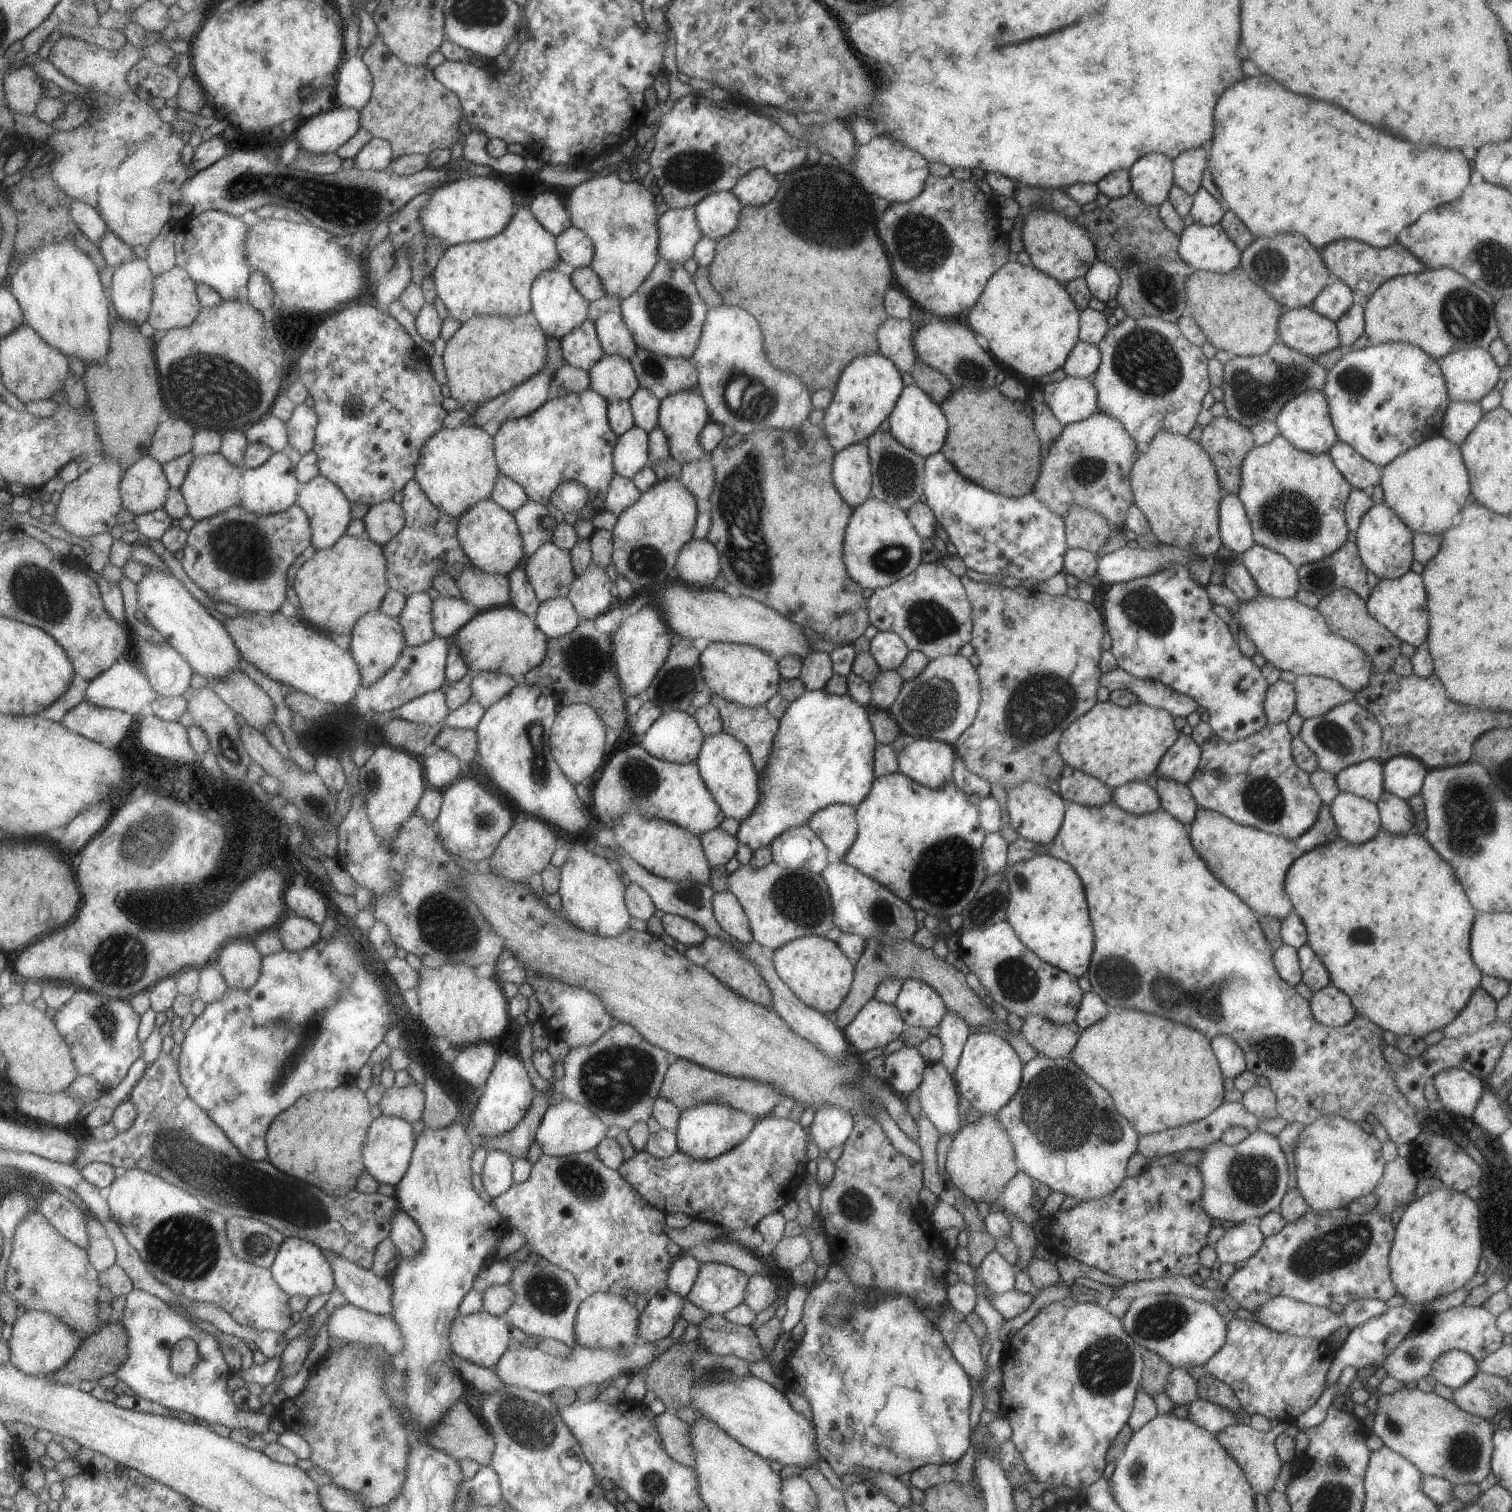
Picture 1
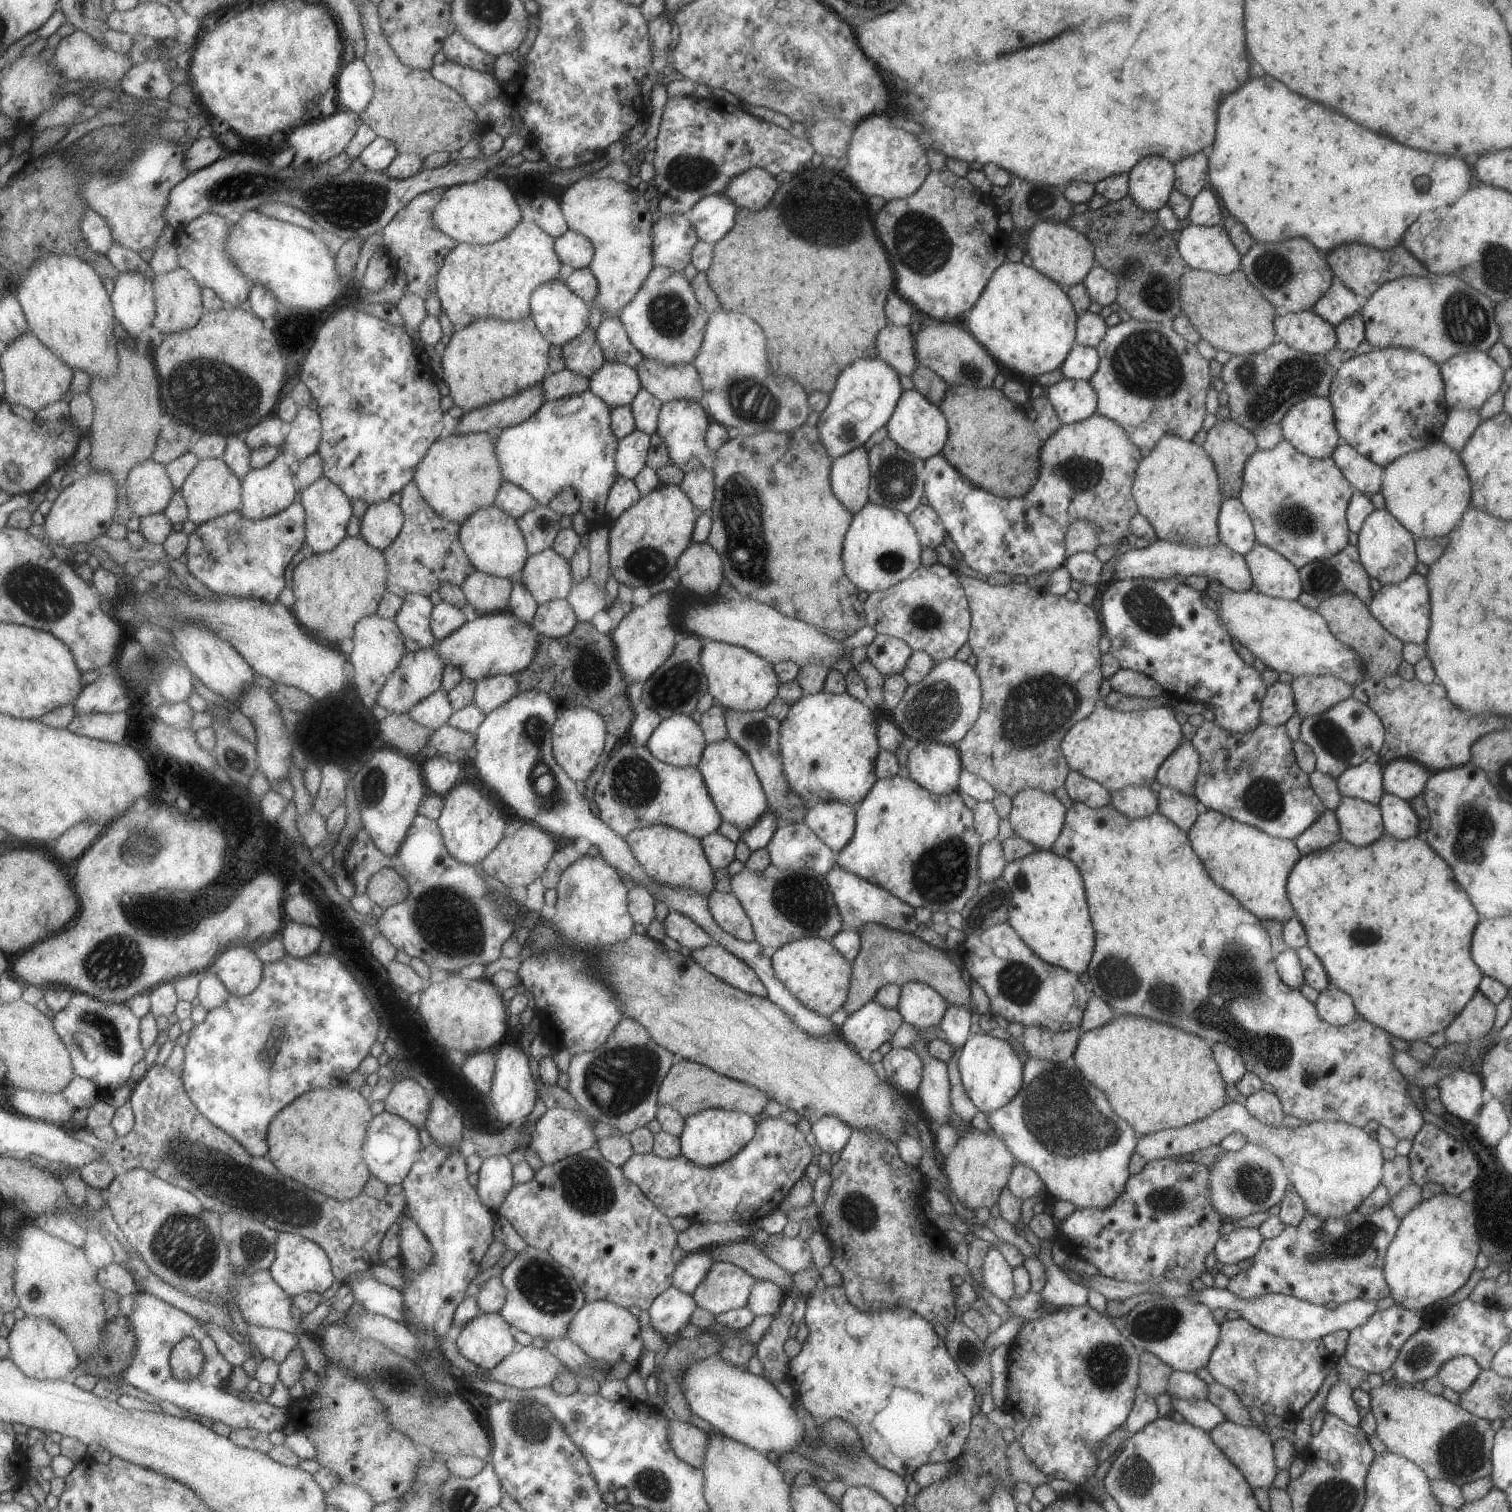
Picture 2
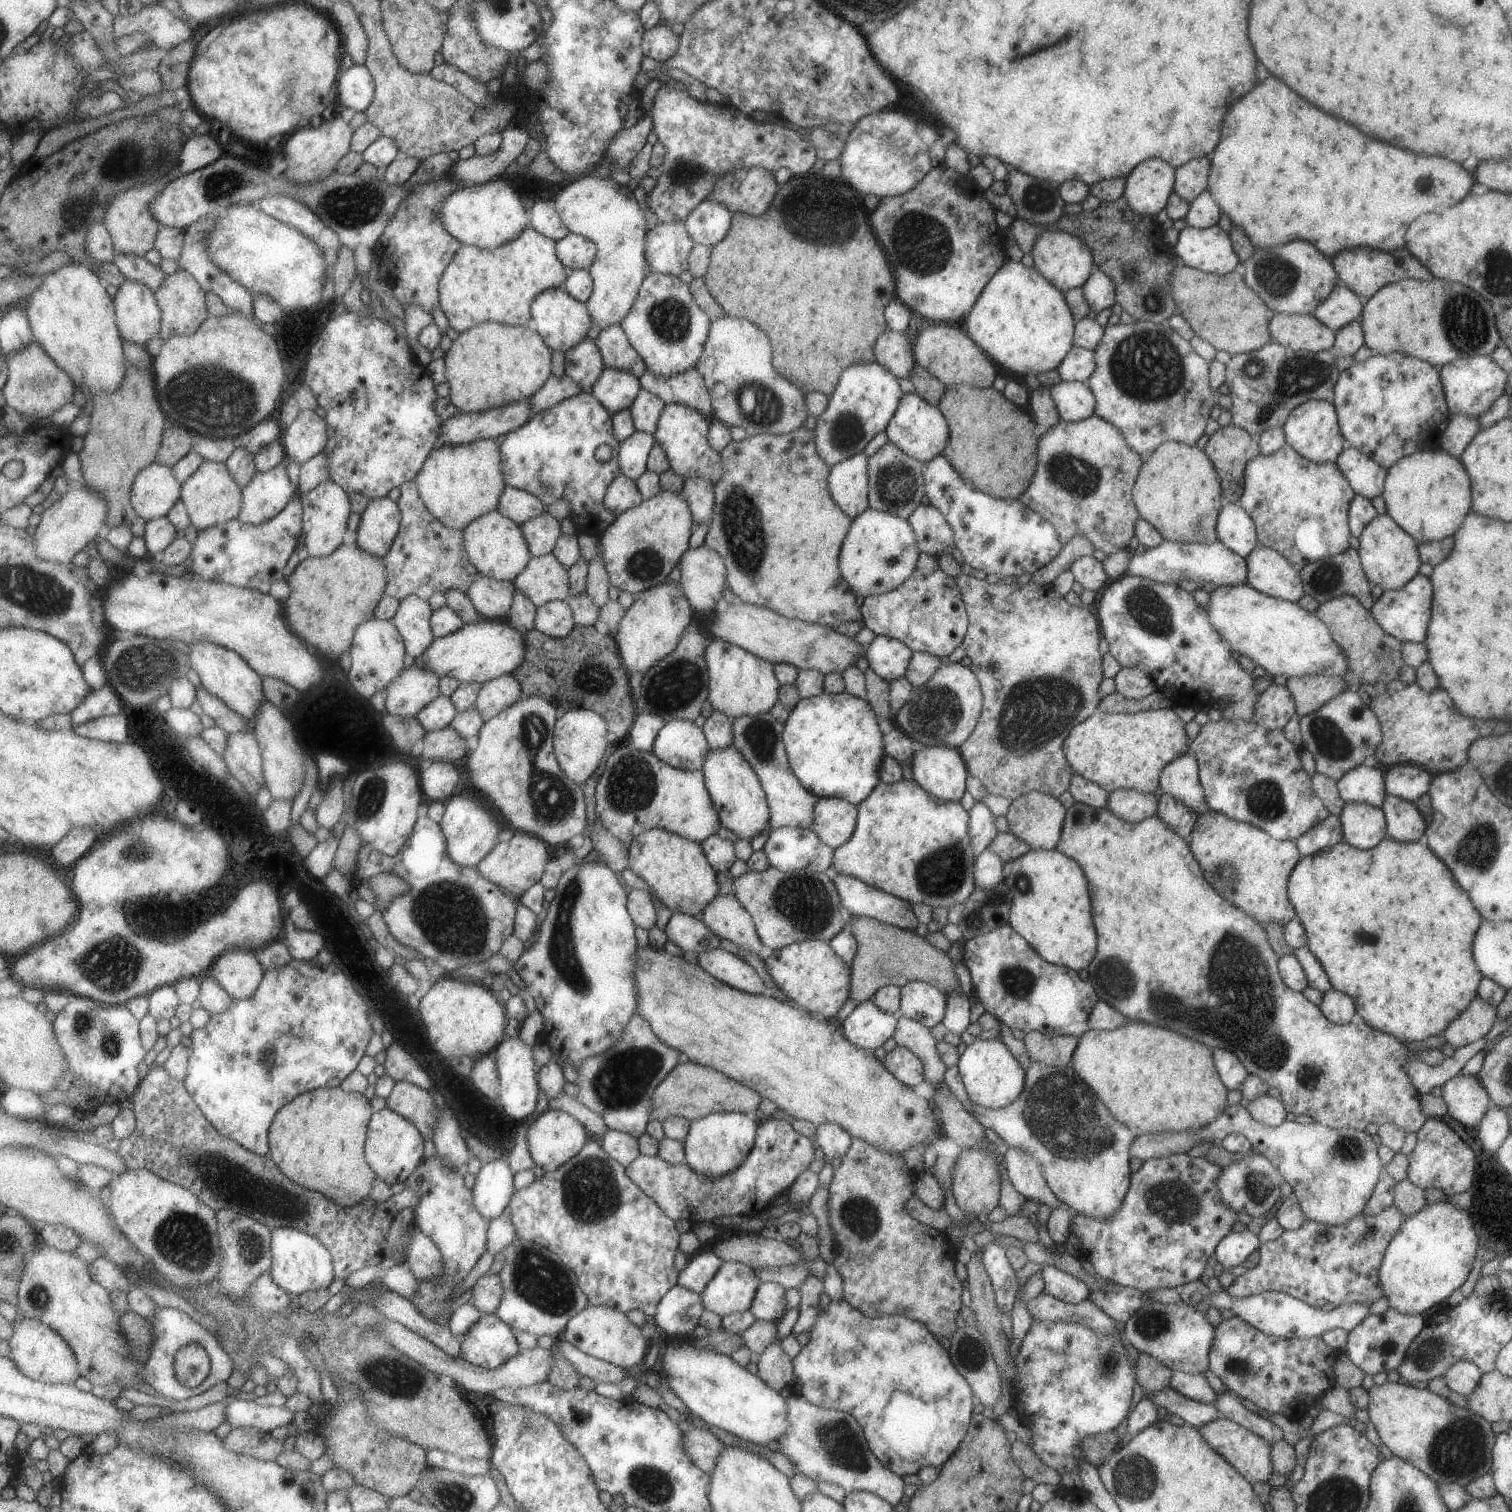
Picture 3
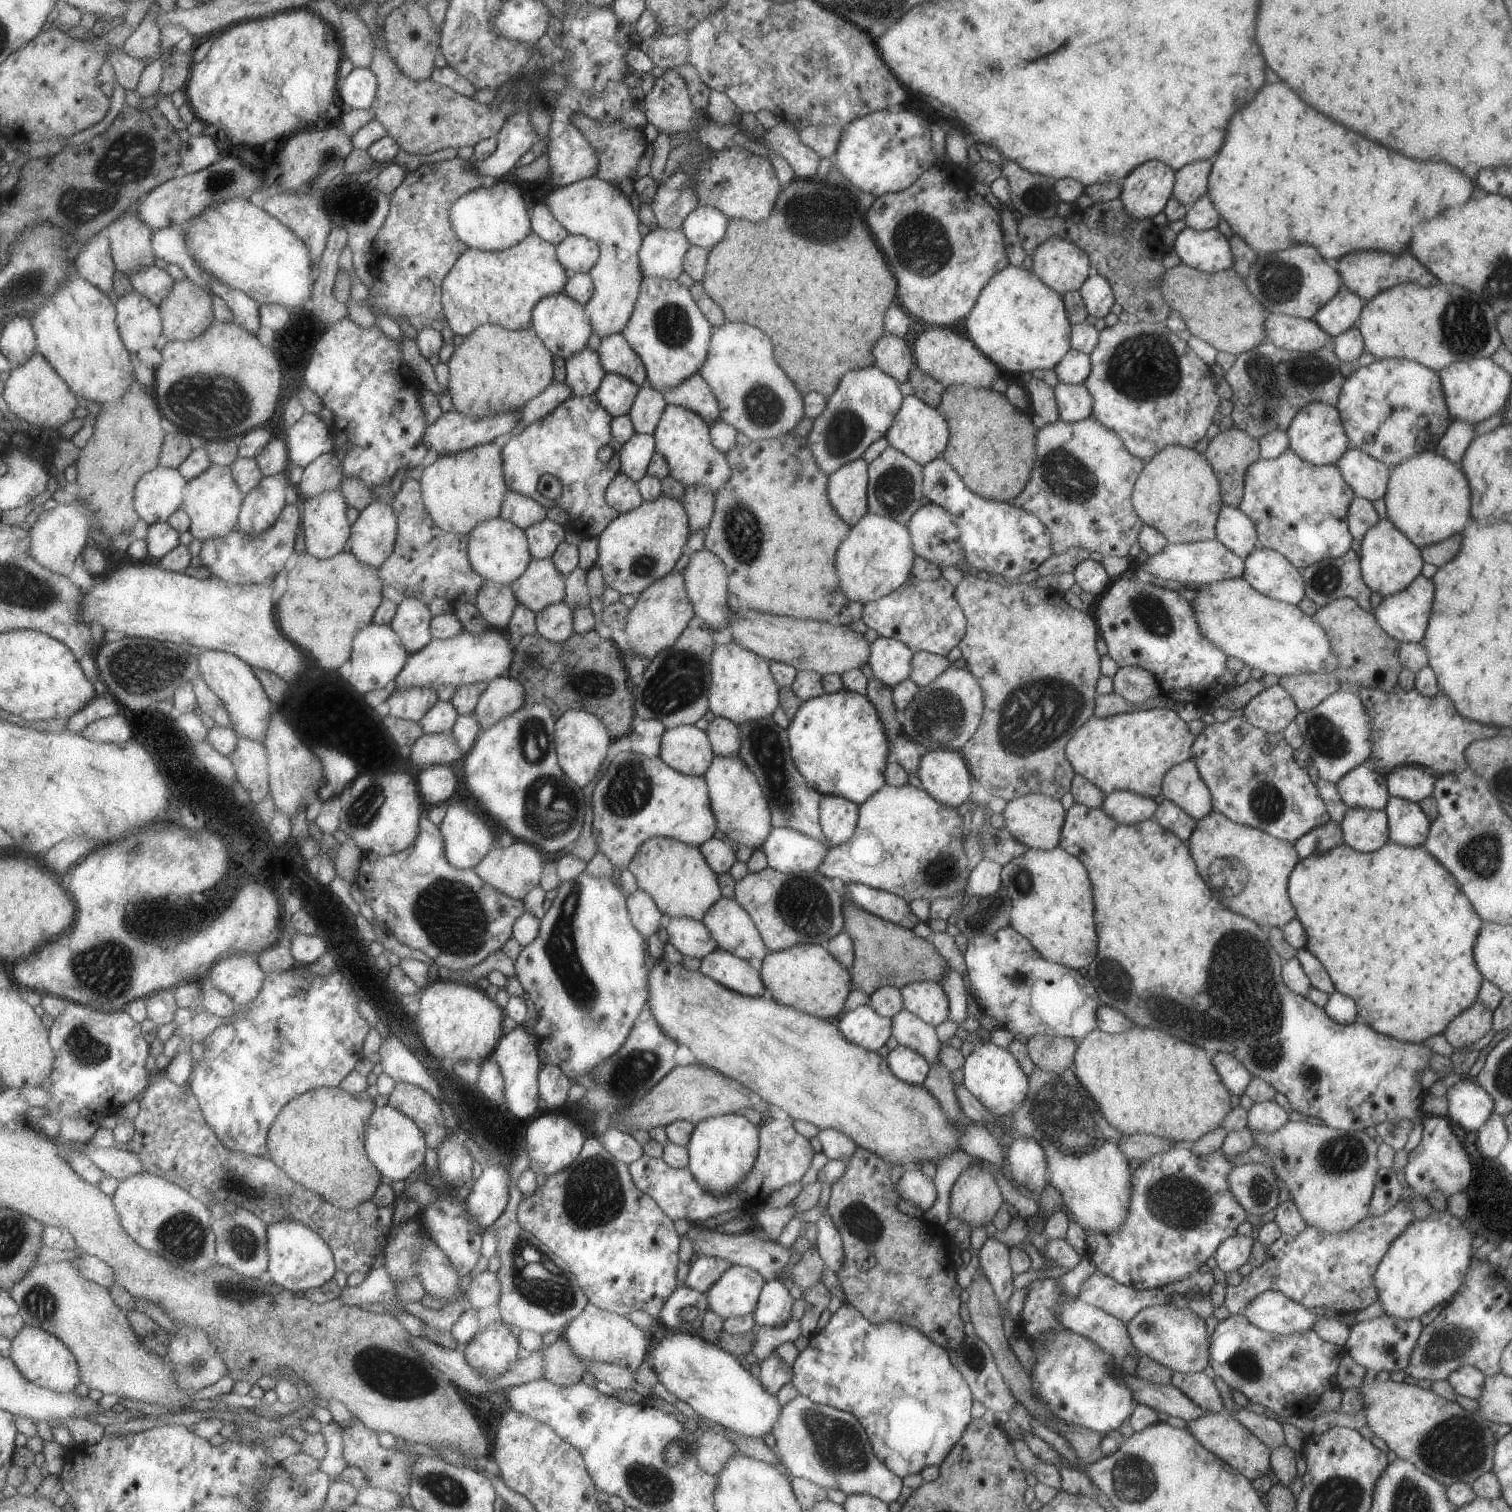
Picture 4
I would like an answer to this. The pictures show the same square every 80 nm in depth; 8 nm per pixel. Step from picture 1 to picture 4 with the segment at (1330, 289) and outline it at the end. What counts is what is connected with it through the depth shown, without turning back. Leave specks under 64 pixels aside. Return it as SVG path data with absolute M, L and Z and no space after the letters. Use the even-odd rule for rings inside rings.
M1342 284L1337 294L1317 309L1312 320L1328 336L1336 337L1356 326L1362 308L1361 297Z

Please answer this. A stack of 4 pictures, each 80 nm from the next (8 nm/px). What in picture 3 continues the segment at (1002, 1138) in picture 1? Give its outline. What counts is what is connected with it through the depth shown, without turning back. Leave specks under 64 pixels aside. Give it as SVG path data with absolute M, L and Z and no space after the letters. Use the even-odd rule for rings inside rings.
M961 1149L953 1165L950 1191L955 1204L965 1214L976 1216L989 1214L997 1208L1000 1197L999 1174L997 1174L997 1158L981 1149Z

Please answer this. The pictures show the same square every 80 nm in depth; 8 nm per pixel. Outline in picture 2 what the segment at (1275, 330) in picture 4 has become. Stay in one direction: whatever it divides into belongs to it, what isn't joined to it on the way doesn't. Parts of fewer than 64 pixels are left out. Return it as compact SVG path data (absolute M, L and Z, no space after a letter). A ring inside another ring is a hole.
M1311 311L1276 315L1273 328L1278 340L1310 355L1325 355L1336 346L1335 329Z

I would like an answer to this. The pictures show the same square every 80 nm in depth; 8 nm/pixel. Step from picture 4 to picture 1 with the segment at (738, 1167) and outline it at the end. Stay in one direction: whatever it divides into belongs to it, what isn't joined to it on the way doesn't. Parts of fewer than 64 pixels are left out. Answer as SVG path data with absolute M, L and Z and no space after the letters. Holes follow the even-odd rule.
M701 1103L680 1111L675 1130L678 1150L698 1161L714 1159L747 1138L755 1119L752 1115L719 1103Z

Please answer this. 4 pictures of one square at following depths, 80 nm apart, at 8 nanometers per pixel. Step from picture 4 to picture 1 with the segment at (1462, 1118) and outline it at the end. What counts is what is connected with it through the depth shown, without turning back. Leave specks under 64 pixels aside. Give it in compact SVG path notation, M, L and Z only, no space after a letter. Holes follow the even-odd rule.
M1455 1067L1435 1073L1431 1082L1437 1091L1442 1112L1450 1115L1455 1114L1455 1116L1461 1116L1461 1118L1472 1118L1475 1105L1486 1089L1485 1082L1480 1078Z

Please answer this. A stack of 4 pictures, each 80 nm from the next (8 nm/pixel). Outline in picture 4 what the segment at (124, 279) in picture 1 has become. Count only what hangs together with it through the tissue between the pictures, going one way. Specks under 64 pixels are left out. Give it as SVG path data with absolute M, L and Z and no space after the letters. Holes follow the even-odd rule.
M134 290L127 296L118 299L116 309L118 310L118 325L121 336L132 353L137 354L141 348L149 348L149 346L161 348L165 342L163 337L164 321L162 320L161 309L156 304L153 304L152 300Z

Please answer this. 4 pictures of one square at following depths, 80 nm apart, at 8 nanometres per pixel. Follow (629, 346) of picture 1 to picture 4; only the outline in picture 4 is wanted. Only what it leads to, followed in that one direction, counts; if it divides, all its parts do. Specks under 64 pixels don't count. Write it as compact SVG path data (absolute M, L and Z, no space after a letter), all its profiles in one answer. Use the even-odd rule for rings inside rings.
M613 333L600 340L597 352L601 368L606 373L618 374L636 384L646 386L646 372L641 359L629 348L621 333Z

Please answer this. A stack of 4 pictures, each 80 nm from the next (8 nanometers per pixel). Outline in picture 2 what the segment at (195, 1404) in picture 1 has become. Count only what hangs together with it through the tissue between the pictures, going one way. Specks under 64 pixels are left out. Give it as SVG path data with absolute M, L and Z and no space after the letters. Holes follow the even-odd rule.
M137 1291L135 1310L129 1315L138 1336L136 1362L130 1366L120 1379L139 1389L142 1397L159 1402L166 1400L190 1414L204 1415L235 1428L254 1428L257 1431L271 1434L273 1430L283 1429L290 1422L290 1408L277 1407L265 1401L241 1400L225 1387L230 1380L234 1364L220 1351L217 1341L204 1330L200 1320L188 1312L157 1298L151 1293ZM195 1337L200 1340L206 1354L205 1368L195 1379L180 1381L174 1374L170 1363L175 1346L184 1338Z

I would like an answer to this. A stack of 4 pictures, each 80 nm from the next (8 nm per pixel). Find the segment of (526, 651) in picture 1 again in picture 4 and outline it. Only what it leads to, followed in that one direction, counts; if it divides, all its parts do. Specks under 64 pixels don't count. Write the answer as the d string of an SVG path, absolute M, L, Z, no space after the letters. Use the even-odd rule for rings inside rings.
M491 627L482 635L465 630L459 636L450 639L433 639L423 650L410 654L406 667L397 675L389 690L395 692L397 689L441 685L462 687L468 684L491 682L501 677L501 672L506 672L511 666L515 656L513 646L514 640L507 640L503 632Z

